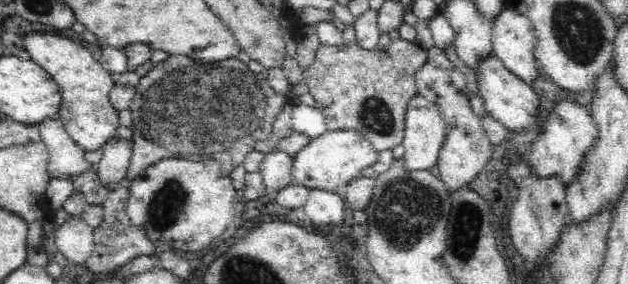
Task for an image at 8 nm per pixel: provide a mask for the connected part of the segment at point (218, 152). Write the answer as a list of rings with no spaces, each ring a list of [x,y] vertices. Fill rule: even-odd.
[[[170,54],[164,61],[154,64],[152,69],[148,71],[148,74],[139,79],[135,95],[132,96],[131,106],[128,108],[131,113],[132,121],[129,126],[132,154],[124,178],[131,181],[146,167],[152,166],[160,159],[165,158],[187,159],[192,162],[216,161],[220,165],[220,174],[228,176],[233,168],[242,164],[244,158],[251,150],[255,149],[255,145],[259,141],[262,141],[271,135],[276,114],[281,112],[281,109],[286,103],[286,96],[276,93],[276,91],[268,85],[266,80],[259,81],[257,74],[252,73],[252,71],[248,69],[248,65],[240,61],[237,57],[218,62],[204,62],[198,61],[196,58],[185,57],[182,54]]]

